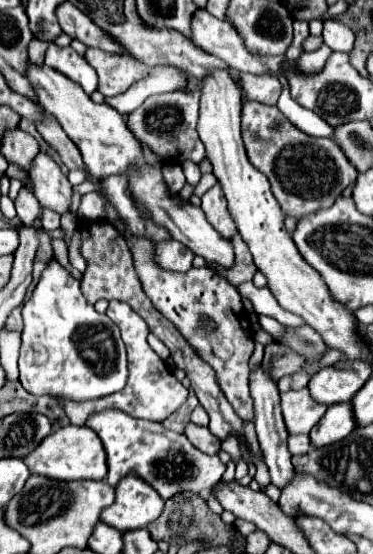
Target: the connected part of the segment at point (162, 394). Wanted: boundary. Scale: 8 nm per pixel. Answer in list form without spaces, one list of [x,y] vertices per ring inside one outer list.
[[[109,301],[107,317],[121,329],[121,337],[127,347],[129,381],[127,381],[125,389],[121,389],[119,393],[89,401],[89,403],[61,403],[59,401],[59,405],[65,409],[65,413],[73,425],[85,425],[89,415],[105,411],[105,409],[117,409],[127,415],[133,415],[135,419],[147,419],[147,421],[157,421],[157,423],[165,421],[171,413],[175,413],[187,401],[189,389],[183,387],[181,381],[177,381],[177,377],[167,367],[167,363],[163,359],[159,359],[159,355],[149,347],[149,343],[147,343],[149,327],[141,317],[137,317],[137,313],[129,305],[125,305],[121,301]]]

